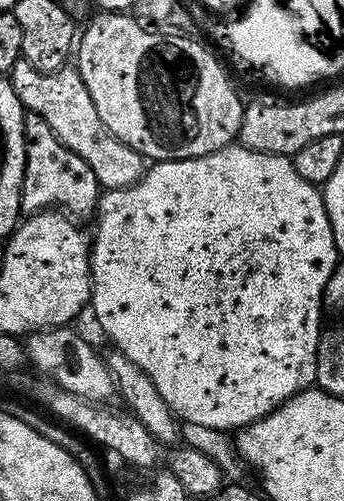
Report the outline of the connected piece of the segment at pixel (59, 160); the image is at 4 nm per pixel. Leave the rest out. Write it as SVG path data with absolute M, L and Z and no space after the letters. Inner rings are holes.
M28 111L24 120L25 180L21 188L21 211L33 214L47 207L69 216L77 228L85 228L93 215L98 215L103 204L103 189L87 162L71 151L66 151L53 128L35 111Z

